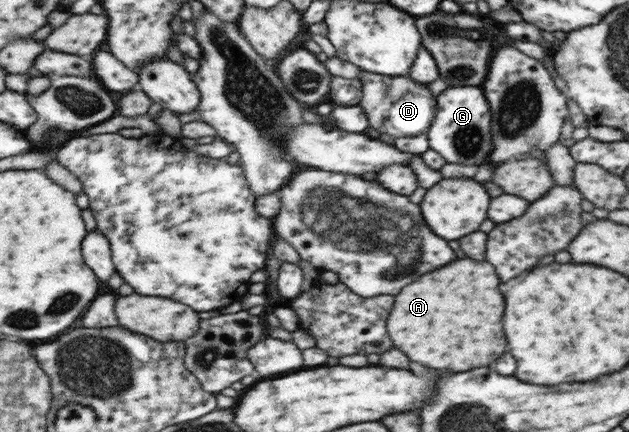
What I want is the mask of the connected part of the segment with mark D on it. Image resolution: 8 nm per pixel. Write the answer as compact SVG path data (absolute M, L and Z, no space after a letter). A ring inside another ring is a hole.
M360 69L358 74L362 94L358 106L362 108L368 120L368 126L388 136L417 136L426 132L434 122L434 96L424 90L424 84L411 79L410 76L384 76Z

